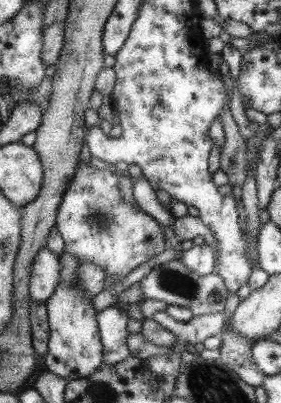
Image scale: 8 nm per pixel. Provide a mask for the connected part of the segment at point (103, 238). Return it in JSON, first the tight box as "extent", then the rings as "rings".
{"extent":[55,161,164,282],"rings":[[[80,161],[63,194],[55,221],[55,229],[63,241],[63,251],[73,255],[80,265],[97,265],[107,276],[112,275],[115,282],[126,277],[137,265],[164,251],[161,225],[138,206],[131,207],[124,202],[116,184],[117,174],[95,169]]]}

